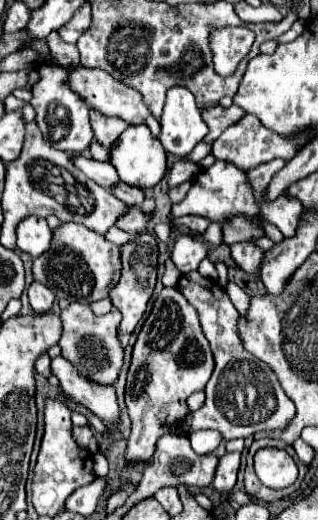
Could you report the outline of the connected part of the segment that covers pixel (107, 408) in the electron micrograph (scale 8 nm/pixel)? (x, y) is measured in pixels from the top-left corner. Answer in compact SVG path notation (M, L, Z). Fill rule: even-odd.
M61 356L51 358L51 374L59 380L63 392L75 402L89 408L105 424L119 424L121 410L113 386L93 386L93 382L77 378L77 370L73 370L73 366L69 366L69 362L65 362Z

